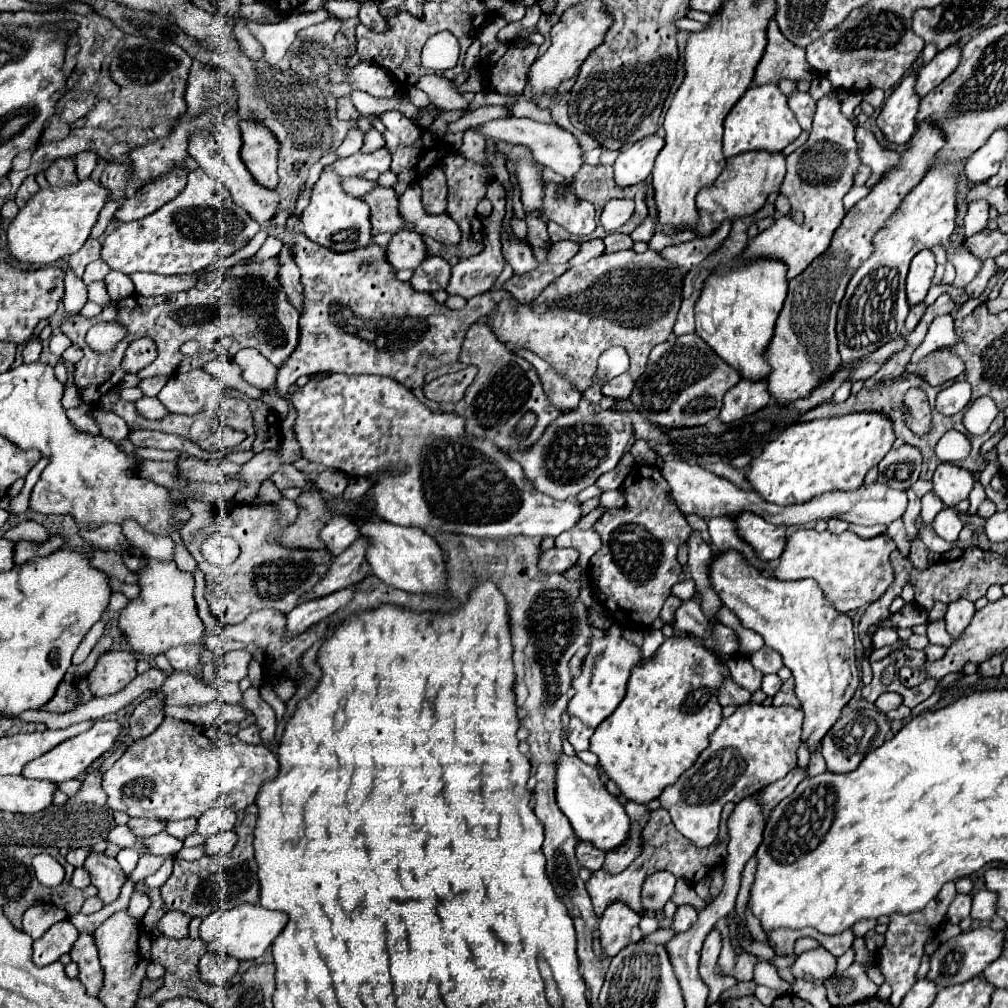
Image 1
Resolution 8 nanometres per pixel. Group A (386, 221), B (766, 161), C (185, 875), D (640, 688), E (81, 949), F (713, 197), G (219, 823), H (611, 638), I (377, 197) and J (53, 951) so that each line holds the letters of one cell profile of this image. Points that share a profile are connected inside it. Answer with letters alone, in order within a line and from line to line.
A I
B F
C
D
E
G
H
J

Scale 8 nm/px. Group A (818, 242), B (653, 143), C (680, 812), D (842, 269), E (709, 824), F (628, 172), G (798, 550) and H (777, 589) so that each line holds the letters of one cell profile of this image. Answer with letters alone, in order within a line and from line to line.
A
B F
C E
D
G
H

